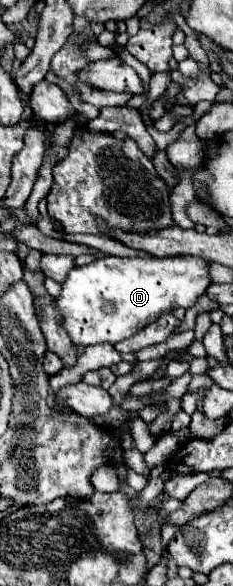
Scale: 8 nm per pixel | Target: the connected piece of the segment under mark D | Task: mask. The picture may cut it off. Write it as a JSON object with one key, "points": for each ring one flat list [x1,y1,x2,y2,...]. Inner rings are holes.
{"points":[[176,256,176,258,102,258,94,260,86,266,72,268,62,282,60,296,54,298,54,308,58,310,62,318,62,326,68,332,70,340,84,350,90,344,118,344,124,338,130,338,144,326,152,324,160,314,168,314,174,308,192,308,196,298,206,292,210,286,208,278,208,268,206,260,196,258,196,256],[104,302,110,302,114,306,112,312,104,312,102,306]]}

